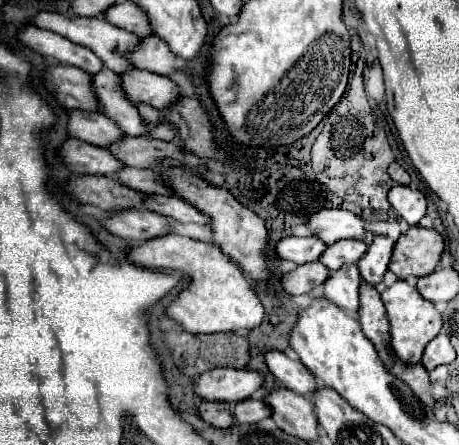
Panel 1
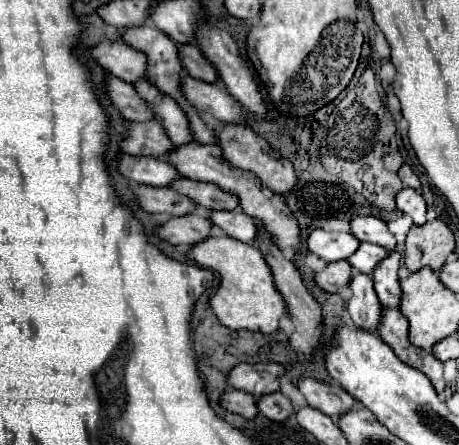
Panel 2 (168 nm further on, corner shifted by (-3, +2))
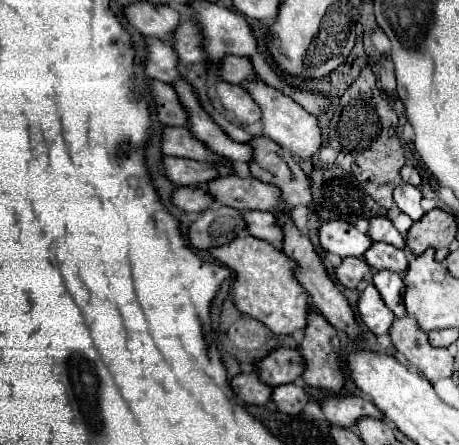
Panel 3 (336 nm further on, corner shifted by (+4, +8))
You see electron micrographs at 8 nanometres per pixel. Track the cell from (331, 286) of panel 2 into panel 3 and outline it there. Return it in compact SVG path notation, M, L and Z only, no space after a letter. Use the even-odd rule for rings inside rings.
M345 258L341 266L337 266L335 274L337 280L347 286L347 288L357 288L359 282L363 280L363 276L369 272L369 264L363 258Z

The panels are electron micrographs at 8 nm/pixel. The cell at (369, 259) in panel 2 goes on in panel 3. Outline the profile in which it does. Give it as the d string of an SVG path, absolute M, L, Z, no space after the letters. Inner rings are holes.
M375 242L369 248L369 252L365 252L363 258L375 270L391 270L391 272L397 272L397 274L407 272L407 266L409 266L403 250L393 248L389 244L383 244L383 242Z

